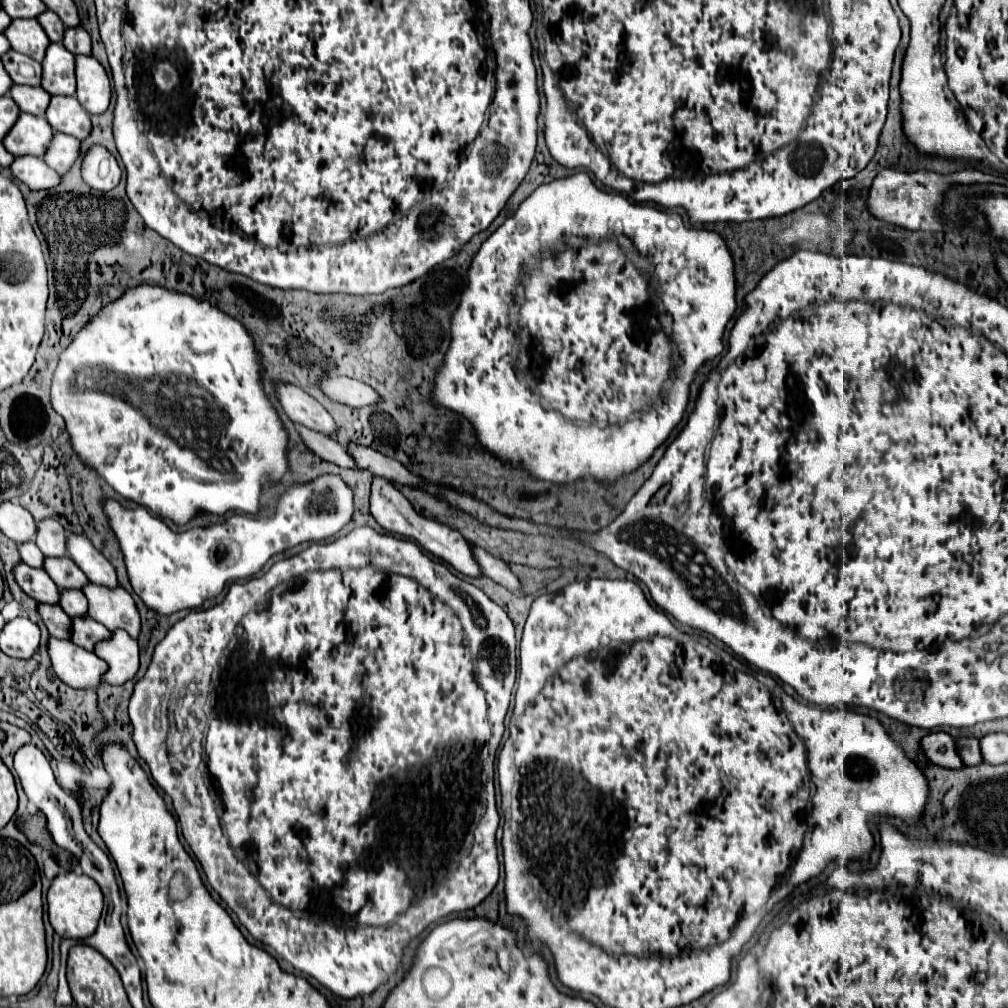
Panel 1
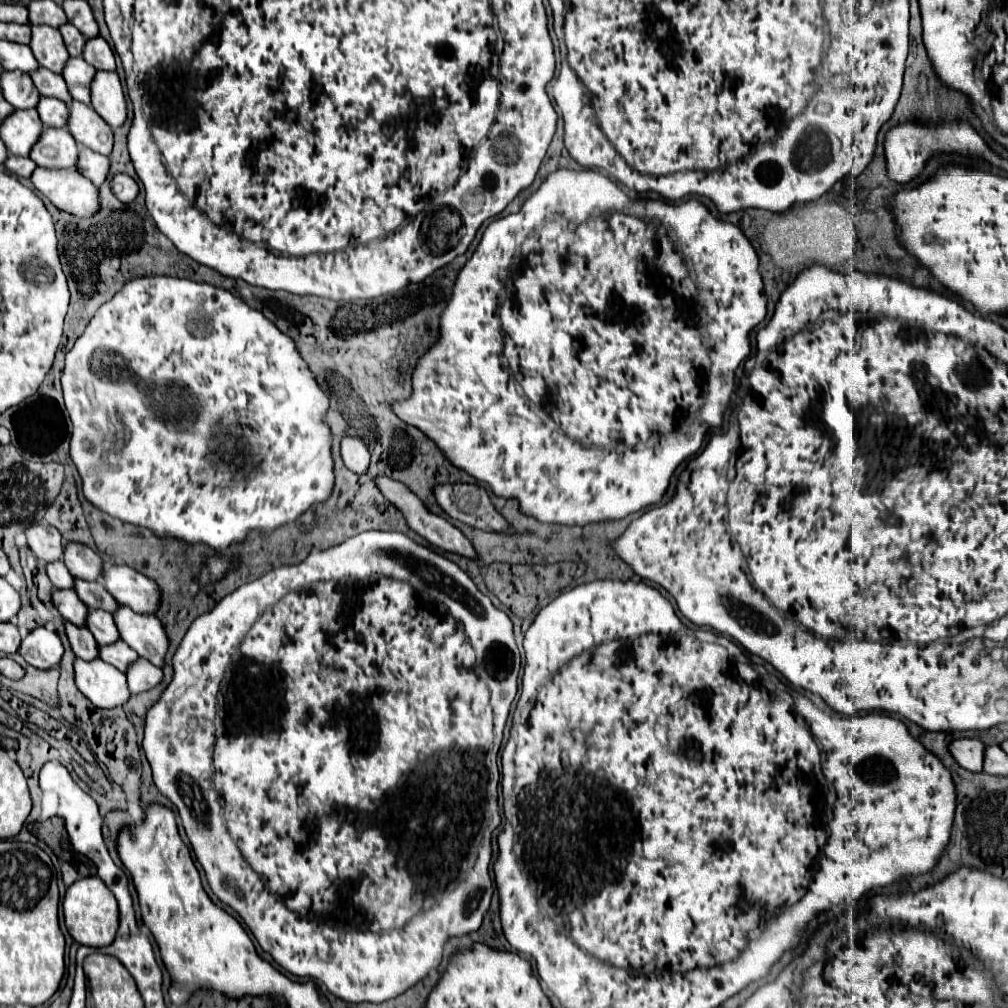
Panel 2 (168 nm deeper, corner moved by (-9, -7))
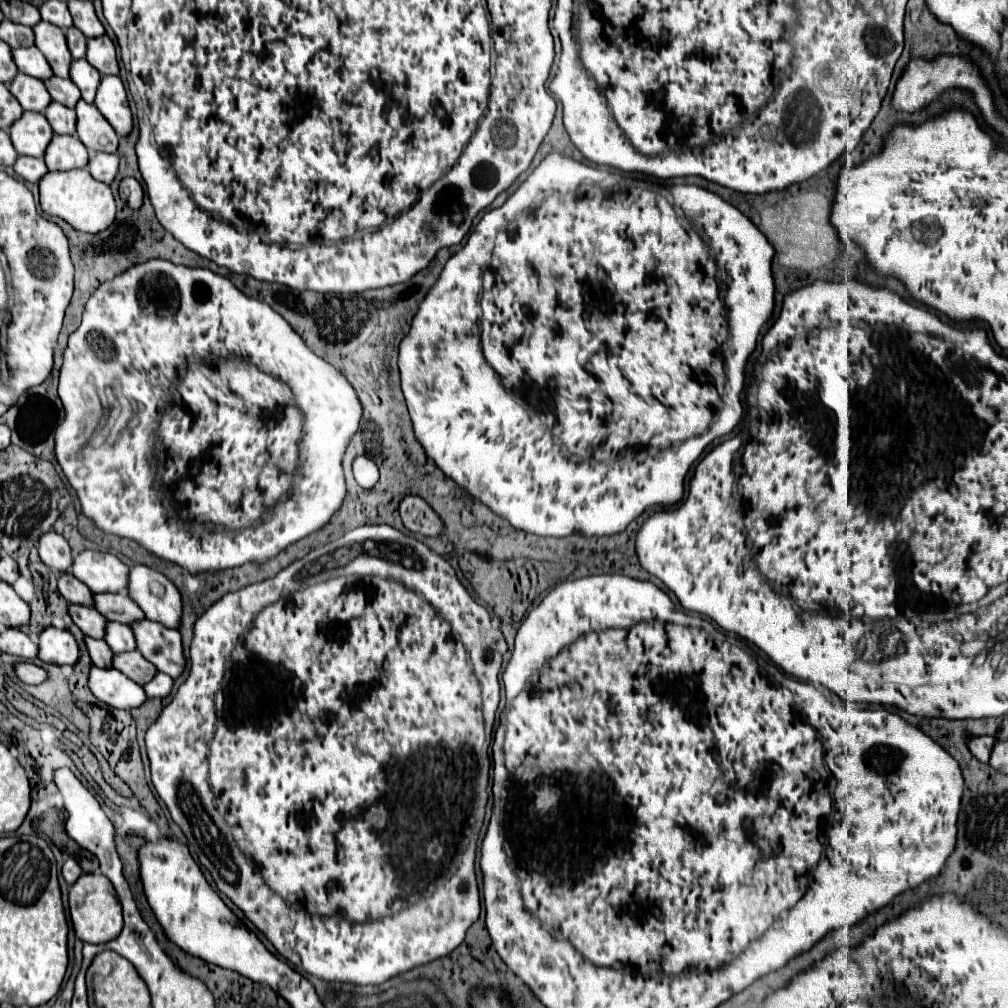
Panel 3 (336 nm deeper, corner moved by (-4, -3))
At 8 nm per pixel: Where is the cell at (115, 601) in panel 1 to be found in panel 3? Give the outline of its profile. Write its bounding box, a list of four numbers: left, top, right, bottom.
[132,620,186,678]

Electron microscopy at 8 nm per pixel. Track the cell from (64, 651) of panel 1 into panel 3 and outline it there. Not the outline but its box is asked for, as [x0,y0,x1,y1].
[88,666,148,710]

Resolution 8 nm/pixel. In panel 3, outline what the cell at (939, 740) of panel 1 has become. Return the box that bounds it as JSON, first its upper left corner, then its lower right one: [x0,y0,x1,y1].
[968,736,996,762]

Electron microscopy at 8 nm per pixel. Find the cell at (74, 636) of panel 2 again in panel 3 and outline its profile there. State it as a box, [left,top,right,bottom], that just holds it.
[86,638,114,668]

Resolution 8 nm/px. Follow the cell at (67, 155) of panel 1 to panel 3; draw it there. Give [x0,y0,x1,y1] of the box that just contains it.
[88,152,120,184]

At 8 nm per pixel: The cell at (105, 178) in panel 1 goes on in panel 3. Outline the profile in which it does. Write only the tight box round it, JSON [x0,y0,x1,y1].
[120,178,144,210]

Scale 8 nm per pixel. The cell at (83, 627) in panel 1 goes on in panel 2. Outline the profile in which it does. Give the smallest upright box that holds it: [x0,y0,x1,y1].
[97,640,137,672]

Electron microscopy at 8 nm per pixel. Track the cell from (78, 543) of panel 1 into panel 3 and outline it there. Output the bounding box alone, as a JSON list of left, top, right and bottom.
[128,566,182,628]

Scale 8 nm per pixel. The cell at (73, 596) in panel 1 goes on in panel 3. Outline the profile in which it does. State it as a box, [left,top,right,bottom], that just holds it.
[104,622,136,654]

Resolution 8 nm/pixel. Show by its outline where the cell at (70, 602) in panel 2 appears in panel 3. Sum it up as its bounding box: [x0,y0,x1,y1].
[70,604,106,638]

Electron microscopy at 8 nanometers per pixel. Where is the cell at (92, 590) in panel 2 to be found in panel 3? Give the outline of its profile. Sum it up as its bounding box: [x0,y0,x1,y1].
[96,594,144,624]

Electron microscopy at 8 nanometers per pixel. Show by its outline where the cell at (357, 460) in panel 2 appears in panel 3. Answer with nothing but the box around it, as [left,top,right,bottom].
[352,456,378,490]

